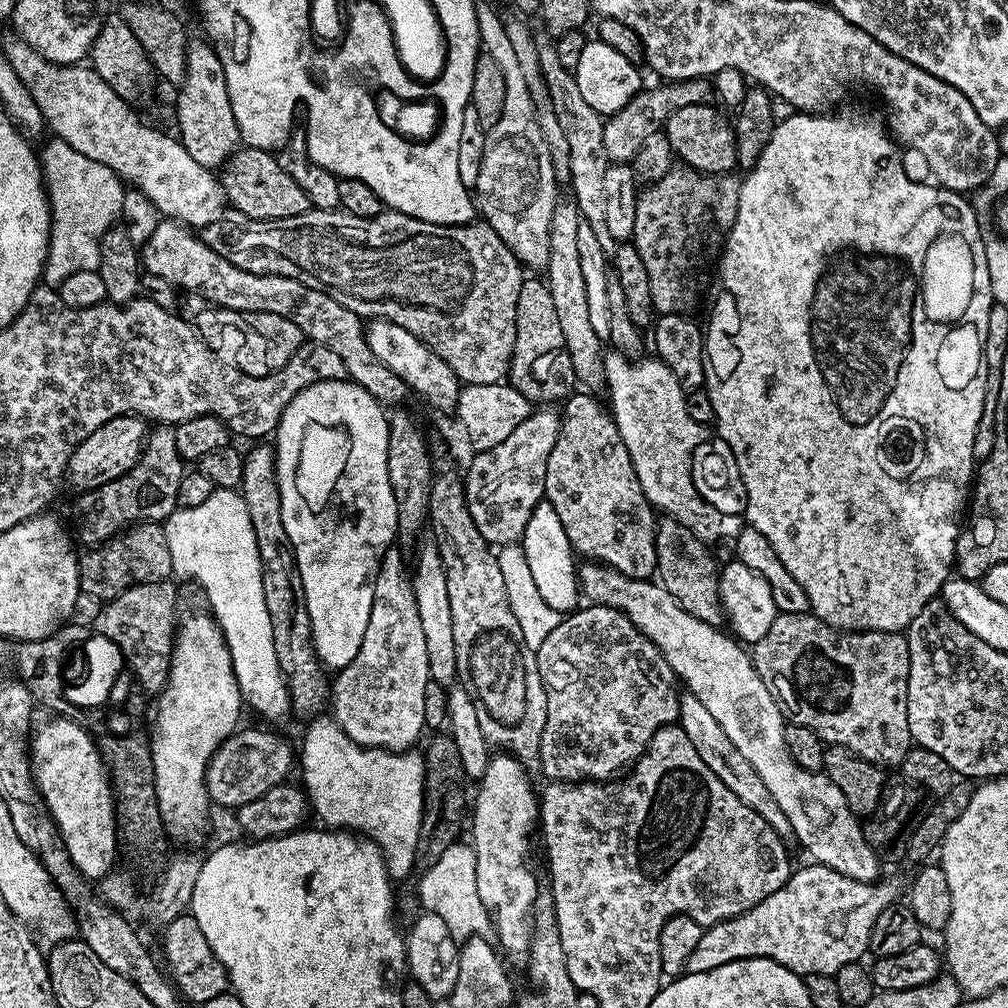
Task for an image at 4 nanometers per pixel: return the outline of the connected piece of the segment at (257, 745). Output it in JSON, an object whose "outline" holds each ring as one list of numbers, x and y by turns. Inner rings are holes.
{"outline":[[260,728,237,730,220,745,220,748,208,762,208,773,204,781,208,787,208,798,213,805,235,810,254,798,262,798,266,790,285,783,289,779,288,771,294,768,294,750,280,736,272,732,263,732]]}

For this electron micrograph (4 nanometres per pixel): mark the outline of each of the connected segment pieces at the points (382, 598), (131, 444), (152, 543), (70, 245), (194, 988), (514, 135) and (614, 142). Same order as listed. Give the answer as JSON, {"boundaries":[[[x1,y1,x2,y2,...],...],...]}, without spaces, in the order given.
{"boundaries":[[[396,546,389,547,388,553,384,555,384,560,380,564,380,573,374,586,374,606,370,606,370,622,366,622,366,634,362,638,362,646,358,646,358,654,354,654,354,662,350,666,339,669,340,676,330,688,330,712,338,726,353,740,363,748,384,748,388,752,405,753,413,747,415,740,419,738,420,732,425,731,424,715,426,714,425,699,426,686,430,679,430,662,426,652,426,637,422,631,422,618,418,616,418,602,412,593,412,581,410,572,404,569,404,560,400,557,400,552]],[[135,414,116,416,110,422,98,426,98,430,87,436,68,459,67,483,72,483,77,493,83,494,90,488,101,488,106,482,122,478,139,462,149,431,149,425]],[[141,522,125,528,120,535,84,552,79,564,81,593,85,597,97,596,100,602,113,600,131,584,158,584,173,575,170,546,163,527,156,522]],[[51,137,41,149,41,167,44,173,46,191,51,209,51,230,49,232,47,258,44,261,43,283,49,288,57,289,61,282,79,271,99,271,101,262,101,240,109,228,119,219,122,198,126,191,123,181,108,166,95,162,91,158,74,150,64,140]],[[191,914,174,918,174,922,163,925,164,960,167,975,183,999,196,1006,210,1002,210,998,218,998,218,994,229,991,228,971,222,962,218,962,218,954,210,950,210,942,206,942,206,934,202,934,202,926,198,926]],[[484,2,477,5,476,17,481,49,485,55,492,57,494,62,498,62,498,67,501,68,506,81,506,99,505,105,502,106,502,118,498,118,498,122,494,122,494,126,487,129,484,137,482,166,478,170,478,182,474,189,478,212,479,215,480,212,484,215,481,217,498,234,498,238,502,238,504,245,516,255,525,269,544,270,547,269,550,258,550,218,554,218,554,210,558,203,558,195,556,196,558,177,552,165,550,150,546,146,546,138,542,134,536,117,536,107,534,98,530,94,530,86,526,86,526,77,523,76,518,57,515,56,514,46,506,35,505,21]],[[708,78,664,82,661,88,645,87,632,101,624,106,622,110,611,113,604,120,604,133,602,142,606,142,606,154,612,162,635,161,638,150,642,150,642,142,650,138,650,134,661,131,662,126,667,125,668,116,678,111,682,106,691,104,706,104,713,99,713,81]]]}

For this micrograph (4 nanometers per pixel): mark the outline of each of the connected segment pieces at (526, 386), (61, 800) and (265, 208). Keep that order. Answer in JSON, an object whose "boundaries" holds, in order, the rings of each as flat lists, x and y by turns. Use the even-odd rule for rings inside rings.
{"boundaries":[[[525,278,522,290,518,290,516,337,507,379,512,387,536,406,551,405,551,400,563,401,571,396,577,387,574,362,570,362,566,338,562,338,558,314,554,310,554,298,550,298,550,290,543,279]],[[56,718,39,724,35,725,30,741,32,774,39,789,39,799,48,807,48,812,52,815,49,816,51,823,59,828,60,838,77,870,87,878,103,878,113,867,112,855,118,849,118,833,114,793,97,741,91,740,88,730,79,728,68,719]],[[241,146,228,159,219,173,221,186,225,190,227,203,239,215,248,216,251,220,281,220,309,211,310,205,306,190,282,170,279,159,267,148,250,148]]]}

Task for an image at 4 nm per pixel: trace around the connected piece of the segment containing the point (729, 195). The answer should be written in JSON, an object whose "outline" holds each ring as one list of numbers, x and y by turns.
{"outline":[[673,166,668,172,657,180,651,181,648,188,639,193,636,197,636,213,634,214,634,234,631,243,635,244,638,254,642,254,642,263,646,265,646,274,650,274,650,298,654,302,656,312,660,314,692,314,692,311,700,304,708,283,714,280,714,265,722,255,725,240,728,239,728,232,734,226,734,218,738,214,738,194,740,193,740,180,732,174,709,174,701,172,691,166]]}

